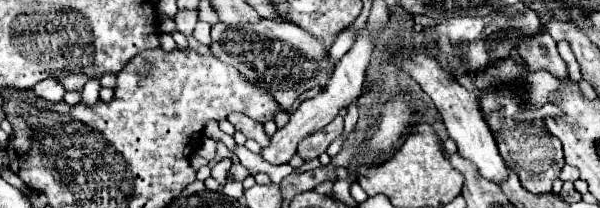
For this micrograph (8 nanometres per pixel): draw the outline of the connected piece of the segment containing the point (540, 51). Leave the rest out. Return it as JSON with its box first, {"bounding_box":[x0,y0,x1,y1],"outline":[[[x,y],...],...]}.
{"bounding_box":[518,33,568,83],"outline":[[[542,33],[540,37],[534,37],[534,39],[520,43],[518,53],[530,71],[542,71],[544,69],[544,71],[552,73],[556,79],[560,79],[562,83],[568,81],[566,63],[558,55],[556,41],[548,33]]]}

